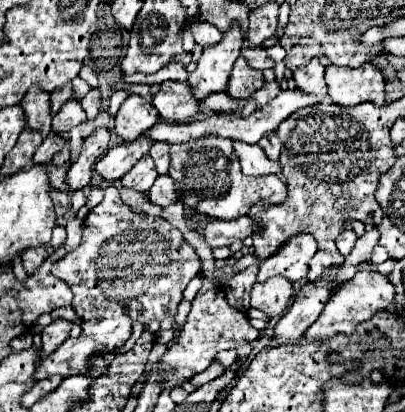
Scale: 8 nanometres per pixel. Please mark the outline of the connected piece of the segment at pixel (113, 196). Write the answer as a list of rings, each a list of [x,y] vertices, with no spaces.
[[[114,185],[106,187],[102,203],[90,209],[88,217],[84,219],[80,245],[56,263],[52,263],[52,275],[62,279],[74,293],[72,309],[84,321],[82,333],[78,339],[66,339],[66,343],[60,345],[52,355],[46,355],[46,361],[40,361],[34,377],[46,379],[50,375],[68,377],[84,373],[88,369],[88,357],[94,353],[108,353],[124,345],[136,321],[142,325],[148,325],[150,321],[174,321],[178,305],[182,301],[182,291],[186,289],[190,279],[200,273],[200,269],[200,257],[184,241],[182,233],[172,223],[162,217],[134,213],[128,205],[124,205]]]

